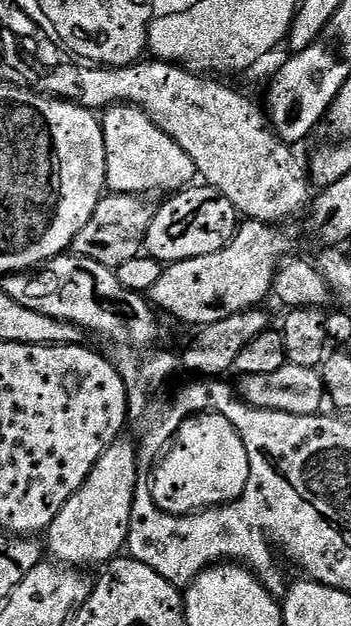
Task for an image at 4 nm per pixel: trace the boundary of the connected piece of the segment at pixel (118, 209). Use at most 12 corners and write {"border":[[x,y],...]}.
{"border":[[150,197],[99,199],[74,253],[112,268],[140,257]]}

